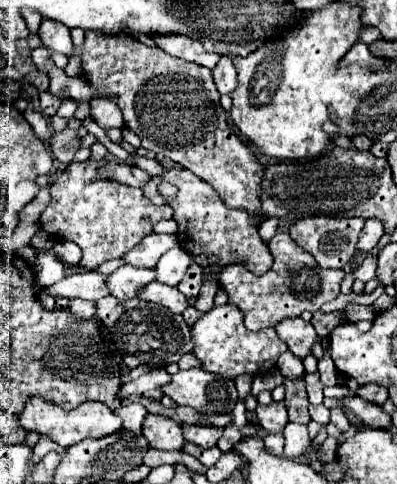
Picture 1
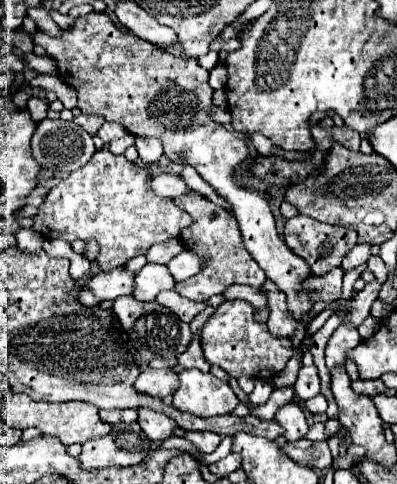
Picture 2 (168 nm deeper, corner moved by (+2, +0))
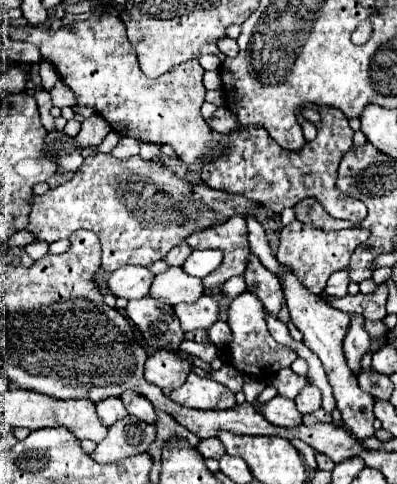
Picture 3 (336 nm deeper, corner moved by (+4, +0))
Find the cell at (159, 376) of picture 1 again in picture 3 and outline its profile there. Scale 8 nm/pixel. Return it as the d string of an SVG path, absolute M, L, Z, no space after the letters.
M158 350L146 360L144 378L150 384L156 384L158 388L170 392L184 384L186 376L190 372L190 366L192 364L188 360L180 360L174 352Z

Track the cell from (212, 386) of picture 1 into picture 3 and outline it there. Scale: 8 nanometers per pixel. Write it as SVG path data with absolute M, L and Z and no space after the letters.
M190 372L186 382L170 394L170 400L180 406L198 410L226 410L236 406L236 398L230 388L194 372Z

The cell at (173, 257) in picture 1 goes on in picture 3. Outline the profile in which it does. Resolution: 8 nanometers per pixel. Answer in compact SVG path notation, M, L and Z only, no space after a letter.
M192 250L188 260L182 264L182 270L190 276L204 278L212 270L216 270L222 262L222 252L220 250Z

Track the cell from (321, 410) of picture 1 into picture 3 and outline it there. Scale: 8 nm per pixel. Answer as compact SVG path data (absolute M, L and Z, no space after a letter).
M306 386L296 396L296 406L300 414L312 414L320 408L320 404L322 404L322 392L316 386Z

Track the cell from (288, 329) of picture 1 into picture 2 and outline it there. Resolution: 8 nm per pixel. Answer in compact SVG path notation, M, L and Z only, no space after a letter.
M266 280L262 288L268 294L268 310L270 310L270 316L268 316L268 322L266 322L268 330L274 336L290 338L294 334L294 328L296 328L298 322L294 320L294 316L290 316L290 312L286 308L284 292L278 290L278 286L272 280Z

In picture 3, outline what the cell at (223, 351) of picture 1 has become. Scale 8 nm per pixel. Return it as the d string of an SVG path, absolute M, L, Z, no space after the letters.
M242 292L240 296L236 296L228 308L228 326L232 330L232 342L228 344L228 362L250 376L260 376L260 374L274 374L280 368L290 366L298 356L292 348L286 348L282 344L278 344L268 328L266 328L266 310L262 306L262 302L252 294L252 292Z

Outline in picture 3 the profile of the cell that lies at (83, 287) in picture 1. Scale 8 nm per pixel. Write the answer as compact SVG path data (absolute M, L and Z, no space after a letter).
M124 266L110 274L108 288L116 298L144 298L150 290L154 274L144 266Z

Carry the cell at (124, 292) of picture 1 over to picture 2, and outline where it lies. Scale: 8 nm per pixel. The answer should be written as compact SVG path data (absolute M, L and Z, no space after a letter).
M146 264L134 280L136 288L134 288L134 298L138 300L154 300L160 292L164 290L174 290L176 280L172 278L170 270L166 266L158 266L158 264Z

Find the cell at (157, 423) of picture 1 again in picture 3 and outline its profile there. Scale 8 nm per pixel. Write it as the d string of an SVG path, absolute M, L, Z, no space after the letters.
M124 392L120 398L122 398L122 402L124 402L128 414L140 418L140 420L146 422L146 424L156 424L158 414L156 414L154 406L152 406L144 396L140 396L140 394L136 394L136 392Z

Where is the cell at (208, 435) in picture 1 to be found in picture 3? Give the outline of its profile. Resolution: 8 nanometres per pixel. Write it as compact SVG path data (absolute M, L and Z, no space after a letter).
M206 438L206 440L200 440L200 444L196 446L196 450L204 456L204 458L220 458L220 456L224 456L224 446L220 444L220 440L218 438Z

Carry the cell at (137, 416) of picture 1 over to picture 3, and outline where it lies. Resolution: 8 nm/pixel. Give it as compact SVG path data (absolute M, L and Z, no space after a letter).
M106 398L96 404L96 414L104 426L112 426L116 420L124 418L128 412L120 398Z

